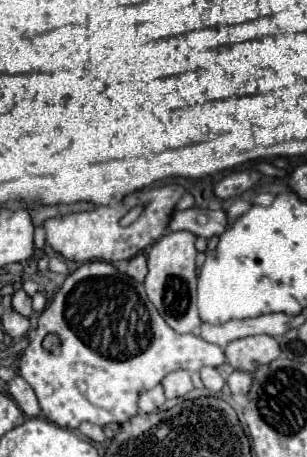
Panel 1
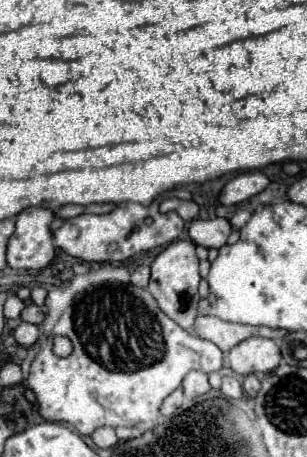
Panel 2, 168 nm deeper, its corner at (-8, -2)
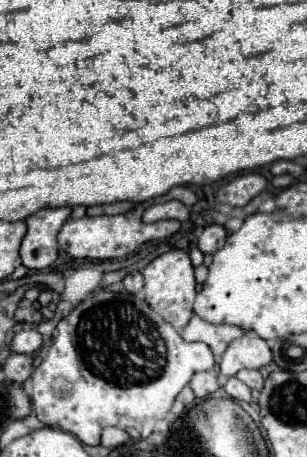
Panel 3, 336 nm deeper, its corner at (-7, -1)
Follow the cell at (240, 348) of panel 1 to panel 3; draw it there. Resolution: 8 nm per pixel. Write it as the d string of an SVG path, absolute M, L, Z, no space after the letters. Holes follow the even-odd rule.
M247 333L241 339L235 339L227 347L219 363L221 377L223 379L233 377L239 369L261 369L261 367L267 367L271 361L273 361L273 355L267 341L255 333Z

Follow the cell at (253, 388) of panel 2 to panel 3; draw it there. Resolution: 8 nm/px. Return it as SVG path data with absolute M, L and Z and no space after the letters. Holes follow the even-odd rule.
M243 369L243 371L239 371L237 375L235 375L239 381L243 381L247 387L251 387L251 389L257 389L257 391L261 391L263 389L263 377L261 377L261 373L259 371L249 371L249 369Z

